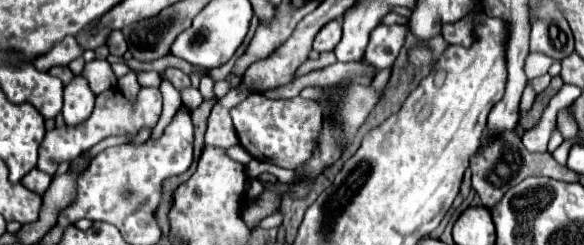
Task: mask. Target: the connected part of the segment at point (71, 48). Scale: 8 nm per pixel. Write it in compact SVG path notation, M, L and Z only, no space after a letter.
M68 36L64 40L60 40L56 46L52 46L52 50L48 54L42 54L42 56L36 56L32 60L32 64L42 70L42 72L48 72L52 66L64 66L68 62L72 62L74 58L82 56L82 48L78 46L76 38L74 36Z

